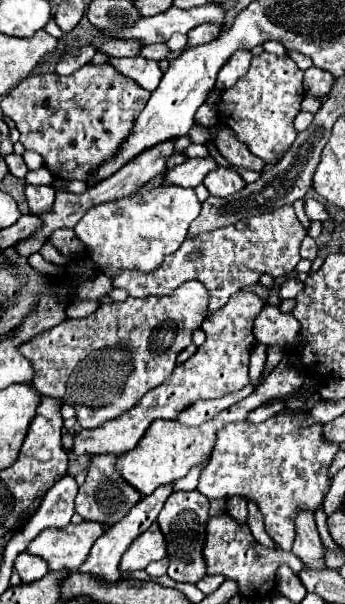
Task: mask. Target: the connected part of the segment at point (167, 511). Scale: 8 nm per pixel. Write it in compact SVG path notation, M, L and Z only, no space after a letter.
M198 490L192 492L172 492L166 500L160 516L158 526L166 536L166 558L168 558L168 576L176 582L190 582L196 584L200 578L206 576L206 562L202 556L204 540L206 540L206 522L208 522L208 498L202 496Z

